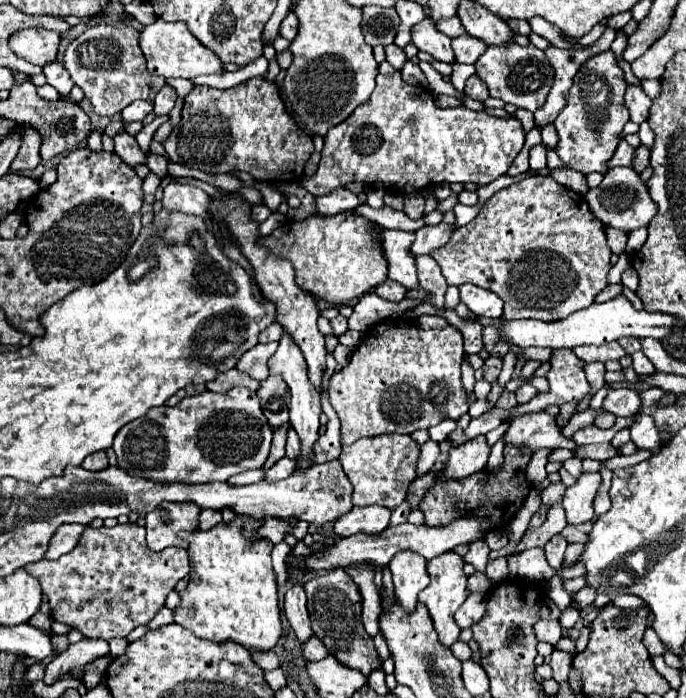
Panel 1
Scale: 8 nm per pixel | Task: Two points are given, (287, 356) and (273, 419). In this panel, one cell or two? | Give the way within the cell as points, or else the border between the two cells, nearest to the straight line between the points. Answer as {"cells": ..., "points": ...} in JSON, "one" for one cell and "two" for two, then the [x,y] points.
{"cells":"two","points":[[271,374],[281,375],[284,378],[284,381],[286,381],[286,385],[290,390],[291,403],[289,421]]}

